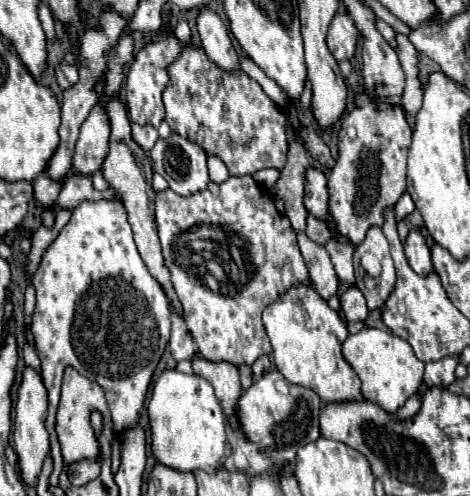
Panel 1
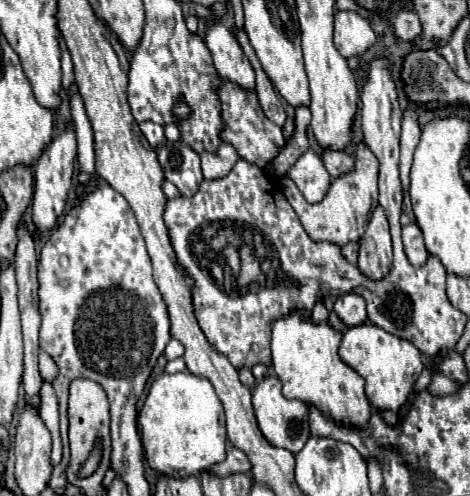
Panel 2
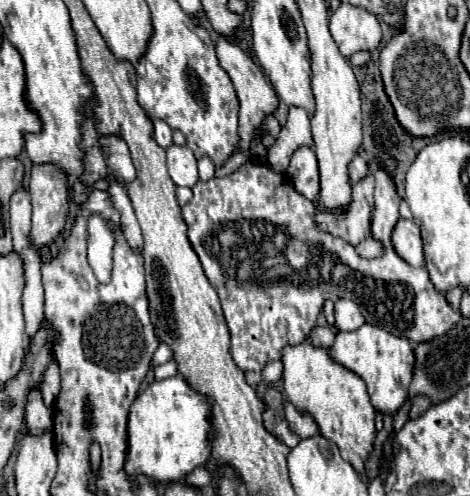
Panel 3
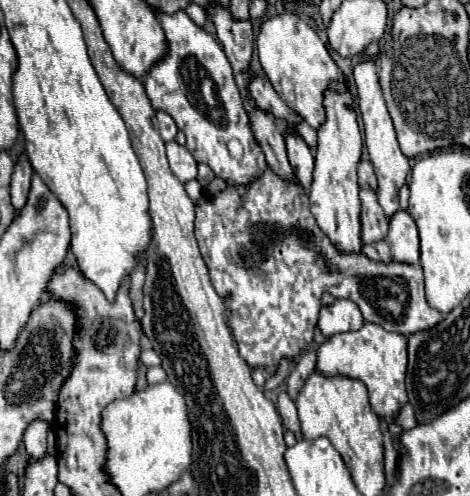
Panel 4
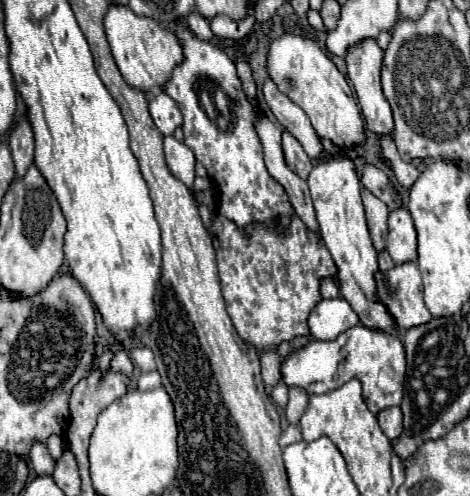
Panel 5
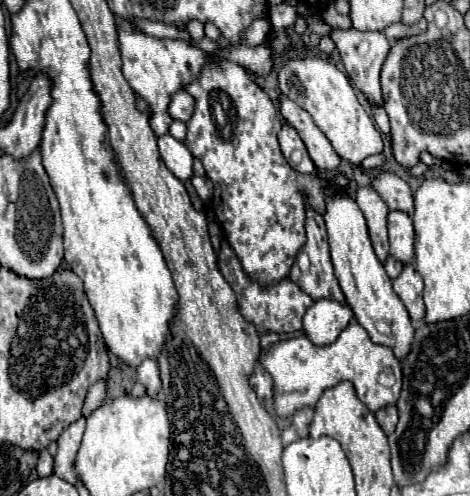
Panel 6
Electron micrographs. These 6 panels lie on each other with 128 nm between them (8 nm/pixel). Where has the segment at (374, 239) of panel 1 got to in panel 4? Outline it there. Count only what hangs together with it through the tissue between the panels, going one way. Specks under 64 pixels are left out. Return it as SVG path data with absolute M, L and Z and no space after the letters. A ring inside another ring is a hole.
M364 60L354 68L354 80L358 86L358 100L360 100L360 112L362 112L362 122L364 122L364 138L366 138L366 146L376 170L376 178L378 178L378 202L386 214L386 218L392 218L398 212L398 190L404 186L408 172L410 172L410 164L408 158L402 154L396 134L394 134L394 126L390 120L390 114L386 110L384 98L382 98L382 90L378 84L378 70L374 60Z

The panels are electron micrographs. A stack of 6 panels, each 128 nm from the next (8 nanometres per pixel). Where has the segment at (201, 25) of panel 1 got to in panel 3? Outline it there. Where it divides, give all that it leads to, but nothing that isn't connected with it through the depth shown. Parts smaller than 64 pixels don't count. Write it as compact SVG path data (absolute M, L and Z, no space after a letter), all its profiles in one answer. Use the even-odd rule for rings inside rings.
M218 36L218 40L216 40L216 56L218 56L220 66L230 76L230 80L232 80L232 84L236 88L238 100L240 100L240 128L238 128L240 140L236 144L236 152L248 152L254 128L260 126L264 122L264 118L278 108L278 98L276 98L276 92L272 90L272 86L268 86L262 68L256 66L254 60L238 44L228 40L226 36Z

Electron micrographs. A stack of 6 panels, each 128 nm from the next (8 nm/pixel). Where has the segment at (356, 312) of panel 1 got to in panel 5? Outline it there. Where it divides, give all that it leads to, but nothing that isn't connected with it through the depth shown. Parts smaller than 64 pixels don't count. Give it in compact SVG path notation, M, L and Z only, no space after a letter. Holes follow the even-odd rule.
M342 296L334 300L322 300L308 318L310 334L316 340L334 340L340 332L346 332L358 324L358 314Z

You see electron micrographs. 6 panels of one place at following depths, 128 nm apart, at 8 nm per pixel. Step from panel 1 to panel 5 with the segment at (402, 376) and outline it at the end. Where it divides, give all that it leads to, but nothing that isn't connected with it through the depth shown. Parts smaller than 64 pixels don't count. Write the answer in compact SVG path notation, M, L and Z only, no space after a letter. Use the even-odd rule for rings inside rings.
M362 324L342 332L338 338L320 342L310 340L304 348L294 352L284 364L282 364L282 380L288 386L300 386L308 394L324 394L334 388L340 388L352 378L358 378L362 382L362 396L372 414L378 414L386 408L400 406L402 404L402 376L406 372L406 354L402 342L384 330L372 330ZM384 368L392 368L392 372L398 376L398 388L396 392L384 392L378 386L378 376Z

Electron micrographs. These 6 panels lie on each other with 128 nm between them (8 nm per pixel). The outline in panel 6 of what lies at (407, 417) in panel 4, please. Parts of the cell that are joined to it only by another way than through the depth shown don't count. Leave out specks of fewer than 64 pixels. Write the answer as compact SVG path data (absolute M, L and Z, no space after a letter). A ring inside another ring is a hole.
M384 406L376 412L376 422L386 434L392 434L398 424L398 408L396 406Z

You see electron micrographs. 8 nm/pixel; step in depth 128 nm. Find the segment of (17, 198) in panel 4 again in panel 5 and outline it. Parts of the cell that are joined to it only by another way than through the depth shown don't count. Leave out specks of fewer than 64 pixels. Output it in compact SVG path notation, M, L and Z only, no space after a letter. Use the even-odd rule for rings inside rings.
M22 120L12 132L10 132L10 150L16 164L16 176L24 178L26 170L34 162L34 140L28 120Z

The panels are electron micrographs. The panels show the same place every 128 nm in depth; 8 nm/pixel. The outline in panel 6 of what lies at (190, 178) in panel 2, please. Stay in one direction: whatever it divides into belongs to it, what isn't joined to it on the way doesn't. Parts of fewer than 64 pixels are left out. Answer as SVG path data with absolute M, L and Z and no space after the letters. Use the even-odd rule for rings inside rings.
M164 134L158 138L158 148L160 148L160 156L166 164L166 168L180 178L182 182L192 178L192 154L186 148L184 142L172 138L170 134Z

